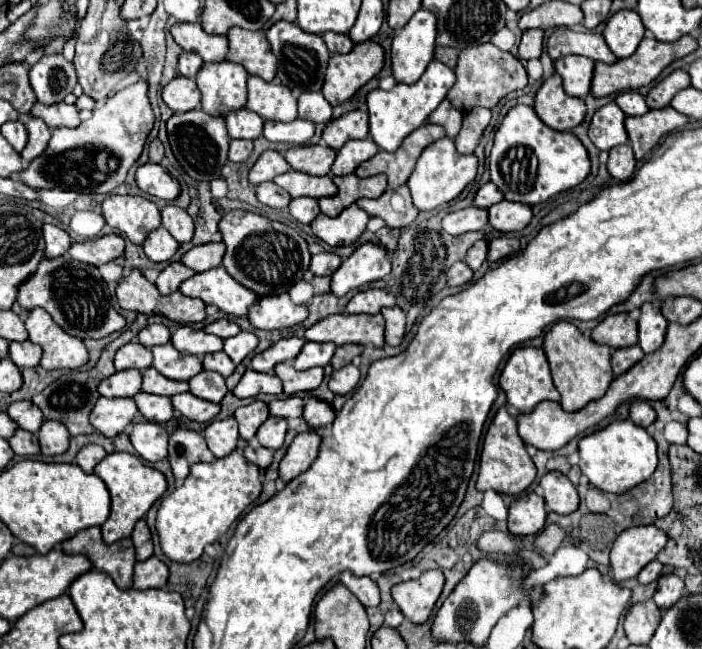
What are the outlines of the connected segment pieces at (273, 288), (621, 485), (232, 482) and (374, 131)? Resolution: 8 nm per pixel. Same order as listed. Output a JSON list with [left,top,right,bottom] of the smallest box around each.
[[219,211,309,297],[579,421,657,493],[157,451,261,563],[367,61,455,151]]

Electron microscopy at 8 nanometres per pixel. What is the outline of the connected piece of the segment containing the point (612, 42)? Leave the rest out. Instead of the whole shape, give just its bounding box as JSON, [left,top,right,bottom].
[603,9,645,57]

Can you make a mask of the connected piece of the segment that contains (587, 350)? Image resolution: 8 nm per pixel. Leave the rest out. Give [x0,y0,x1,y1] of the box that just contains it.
[543,321,613,413]

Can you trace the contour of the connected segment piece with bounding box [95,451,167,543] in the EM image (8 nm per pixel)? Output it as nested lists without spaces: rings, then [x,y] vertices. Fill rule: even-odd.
[[[111,453],[107,455],[97,467],[95,475],[103,479],[111,493],[111,515],[109,519],[101,525],[103,531],[103,541],[113,543],[117,539],[129,537],[133,531],[133,525],[149,511],[149,507],[167,491],[167,481],[165,475],[149,465],[145,465],[139,457],[131,453]]]

